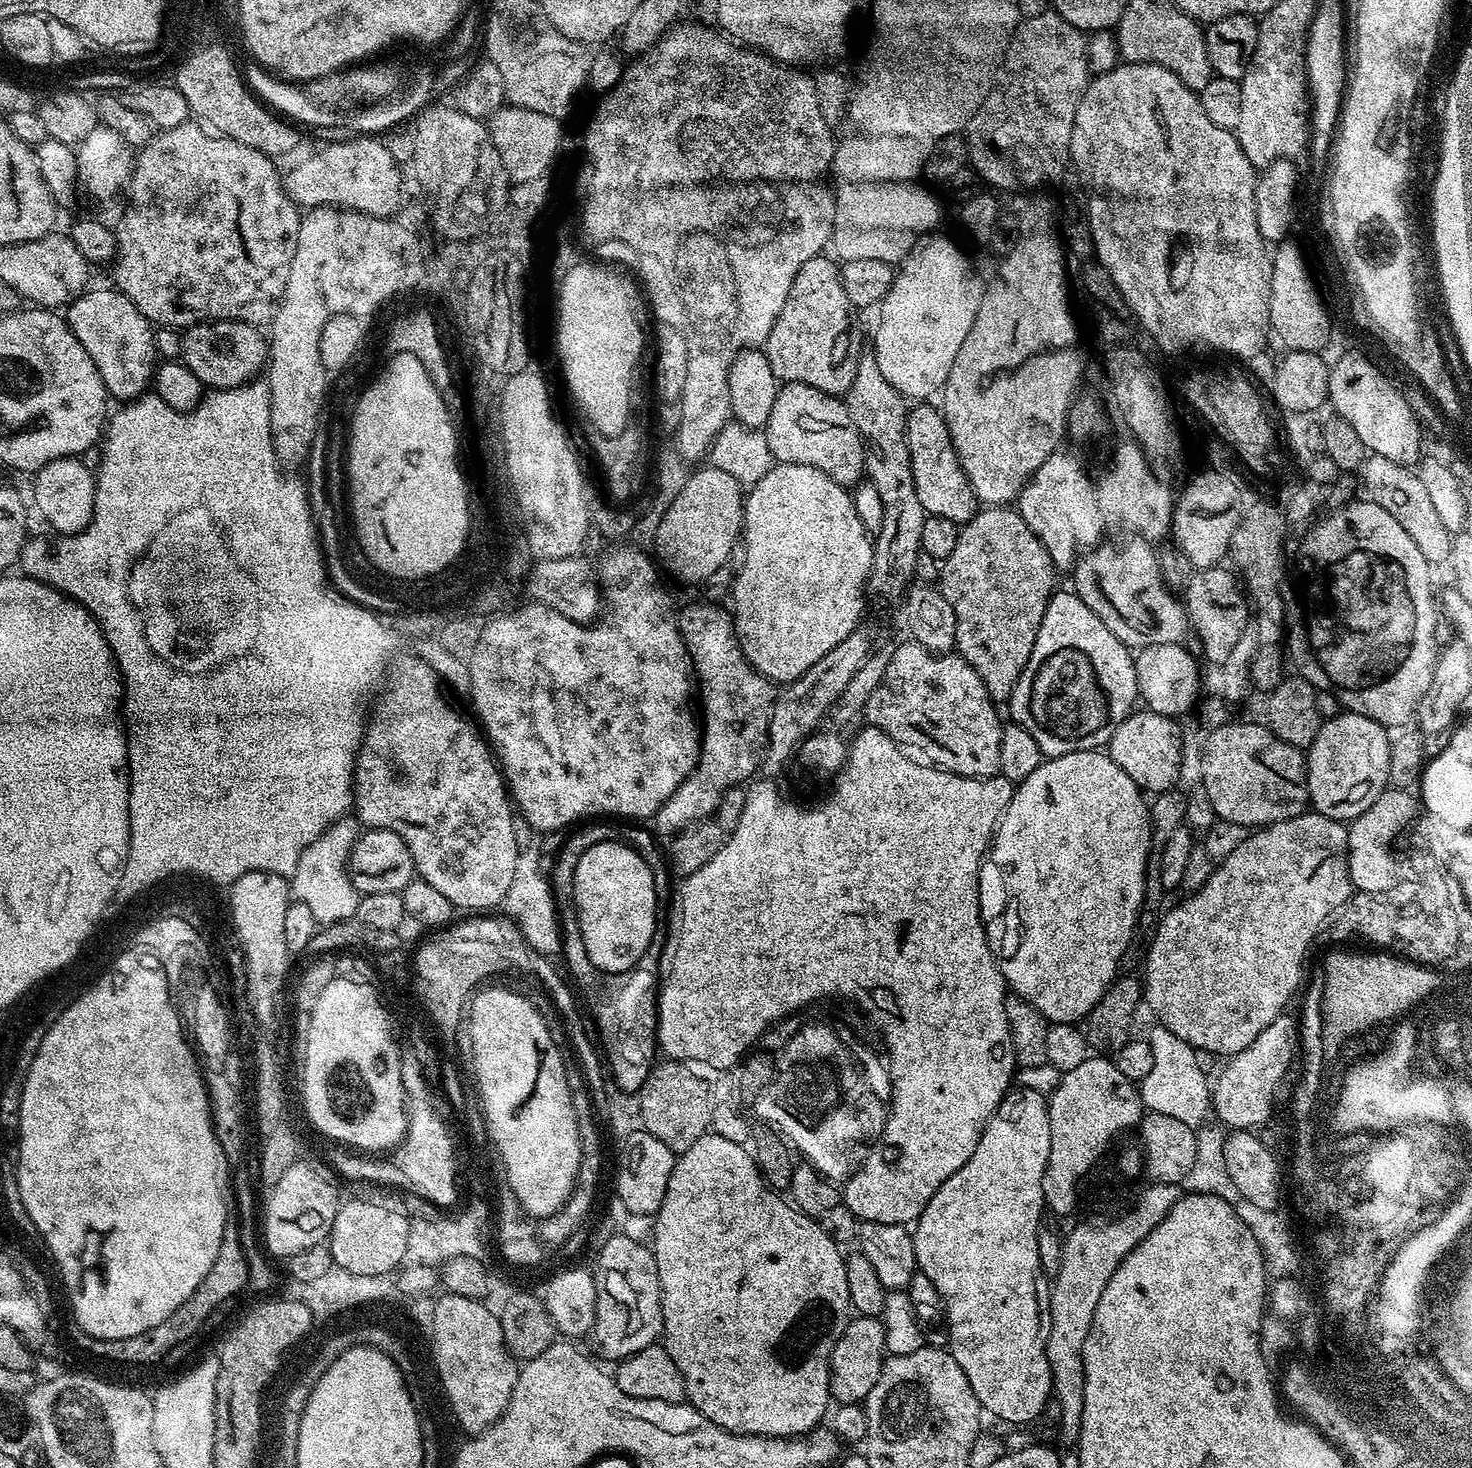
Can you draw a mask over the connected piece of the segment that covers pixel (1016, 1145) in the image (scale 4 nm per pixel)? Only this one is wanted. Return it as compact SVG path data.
M1017 1087L1015 1090L1010 1090L1002 1098L1002 1102L994 1110L994 1114L986 1122L986 1126L982 1130L982 1138L978 1138L978 1146L974 1146L974 1154L970 1154L970 1158L966 1162L966 1166L962 1166L962 1170L958 1170L954 1174L950 1174L950 1178L946 1178L946 1182L942 1182L942 1186L930 1198L930 1202L922 1210L919 1220L915 1221L914 1231L912 1232L912 1241L914 1242L914 1254L916 1255L916 1267L922 1274L926 1274L926 1278L930 1278L930 1282L934 1282L934 1290L938 1290L938 1294L944 1303L944 1311L946 1313L946 1329L948 1328L949 1336L947 1343L950 1345L950 1351L954 1359L958 1362L958 1366L962 1366L962 1374L966 1374L966 1382L970 1382L970 1390L974 1390L974 1394L978 1398L981 1409L985 1413L988 1412L992 1416L997 1416L1000 1420L1005 1420L1008 1424L1028 1424L1031 1420L1036 1420L1040 1416L1040 1411L1047 1406L1048 1400L1050 1404L1050 1397L1053 1395L1052 1391L1052 1367L1046 1358L1046 1342L1050 1338L1050 1280L1044 1275L1042 1270L1042 1262L1038 1258L1038 1230L1042 1223L1040 1211L1045 1211L1046 1205L1044 1203L1044 1171L1048 1165L1050 1158L1050 1114L1048 1113L1048 1100L1045 1093L1038 1090L1030 1090L1029 1088Z

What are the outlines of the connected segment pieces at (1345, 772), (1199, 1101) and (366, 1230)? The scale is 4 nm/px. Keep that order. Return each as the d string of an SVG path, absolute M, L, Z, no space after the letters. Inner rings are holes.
M1341 711L1339 716L1324 720L1306 749L1308 765L1308 797L1315 811L1331 820L1351 822L1366 814L1379 802L1390 784L1393 741L1389 729L1357 712Z
M1155 1027L1146 1034L1150 1051L1154 1054L1154 1066L1150 1074L1138 1084L1140 1101L1148 1112L1170 1114L1170 1118L1178 1118L1178 1122L1200 1126L1210 1116L1210 1080L1204 1077L1204 1068L1199 1060L1201 1057L1197 1049L1182 1042L1182 1038L1178 1038L1178 1034L1169 1028Z
M348 1200L345 1204L343 1201L337 1207L327 1241L333 1265L358 1276L380 1275L394 1270L406 1251L409 1223L408 1216L406 1218L384 1204L375 1204L372 1200Z

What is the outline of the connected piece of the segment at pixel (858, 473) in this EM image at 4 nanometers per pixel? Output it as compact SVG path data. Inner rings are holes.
M784 384L774 398L763 434L772 451L773 461L801 464L822 470L834 482L856 486L866 476L866 445L860 431L852 425L843 399L828 396L805 384Z

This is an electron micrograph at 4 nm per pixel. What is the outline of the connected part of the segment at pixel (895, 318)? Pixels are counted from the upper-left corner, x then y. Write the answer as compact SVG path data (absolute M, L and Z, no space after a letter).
M940 235L921 236L901 260L891 288L878 306L880 312L874 332L872 355L882 376L899 390L901 396L908 400L914 398L916 402L929 399L928 396L934 396L943 387L959 347L977 317L986 287L967 256L950 239Z

